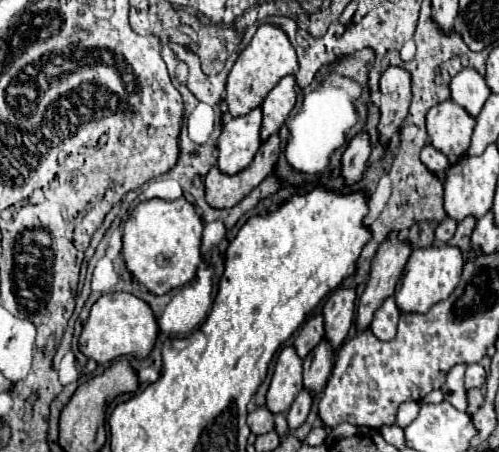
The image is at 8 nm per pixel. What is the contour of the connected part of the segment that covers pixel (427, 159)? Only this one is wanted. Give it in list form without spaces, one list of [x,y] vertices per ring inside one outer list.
[[[425,144],[421,150],[421,162],[433,172],[433,174],[443,174],[449,168],[449,160],[447,156],[437,150],[433,144]]]

